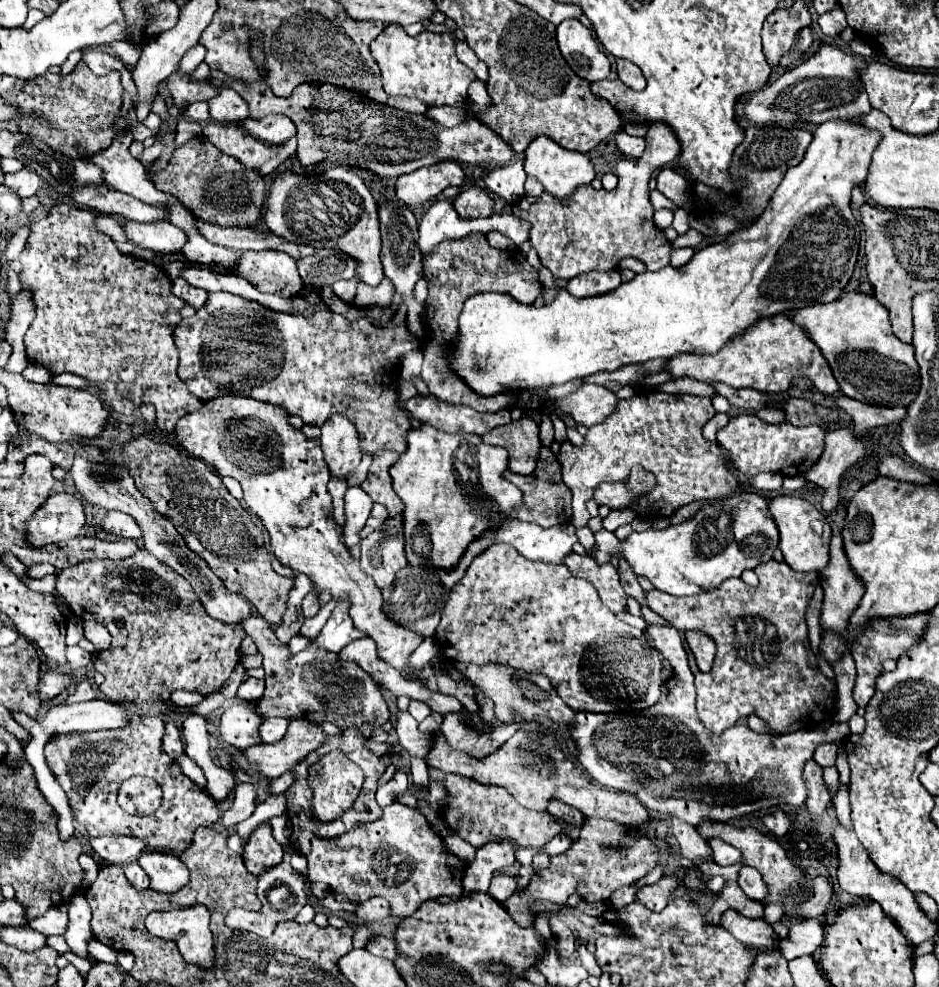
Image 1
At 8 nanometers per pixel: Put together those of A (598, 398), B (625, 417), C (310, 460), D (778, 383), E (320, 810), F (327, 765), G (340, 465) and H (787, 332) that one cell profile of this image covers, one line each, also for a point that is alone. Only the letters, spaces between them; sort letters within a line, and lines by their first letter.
A
B
C
D H
E F
G

